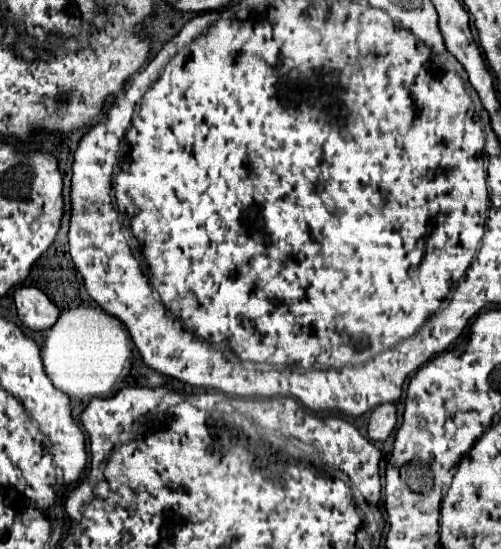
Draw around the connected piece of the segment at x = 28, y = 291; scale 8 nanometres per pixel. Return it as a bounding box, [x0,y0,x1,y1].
[13,286,57,330]

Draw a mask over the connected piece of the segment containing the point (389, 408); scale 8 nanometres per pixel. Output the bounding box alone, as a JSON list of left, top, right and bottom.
[369,404,397,442]

